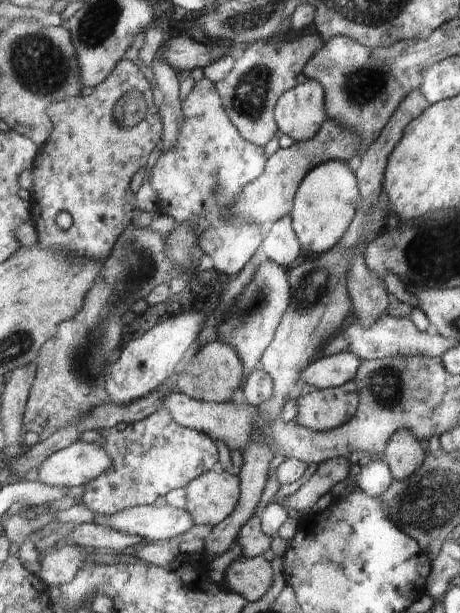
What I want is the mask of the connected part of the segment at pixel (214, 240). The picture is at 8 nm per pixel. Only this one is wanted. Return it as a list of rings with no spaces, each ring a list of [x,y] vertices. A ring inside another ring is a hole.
[[[207,77],[195,82],[192,90],[188,94],[185,101],[182,102],[182,109],[184,112],[184,125],[181,127],[179,136],[176,140],[176,145],[168,153],[161,153],[157,159],[153,170],[151,170],[151,186],[153,190],[157,193],[158,202],[155,206],[157,208],[157,213],[165,213],[168,216],[173,216],[177,223],[188,223],[192,225],[192,228],[196,230],[197,240],[199,240],[199,248],[203,252],[204,257],[208,259],[208,264],[214,266],[219,272],[227,274],[228,276],[235,277],[239,275],[241,270],[251,262],[251,258],[256,254],[258,250],[263,246],[263,238],[261,237],[261,226],[253,223],[244,223],[239,219],[234,219],[233,215],[230,215],[230,209],[233,208],[233,205],[236,203],[237,197],[241,194],[241,191],[244,190],[245,186],[259,178],[265,170],[265,162],[268,162],[265,152],[263,152],[263,147],[260,145],[253,144],[252,142],[245,140],[238,128],[233,126],[231,119],[227,116],[225,109],[223,108],[223,103],[219,93],[216,91],[216,85],[212,80],[209,80]]]

